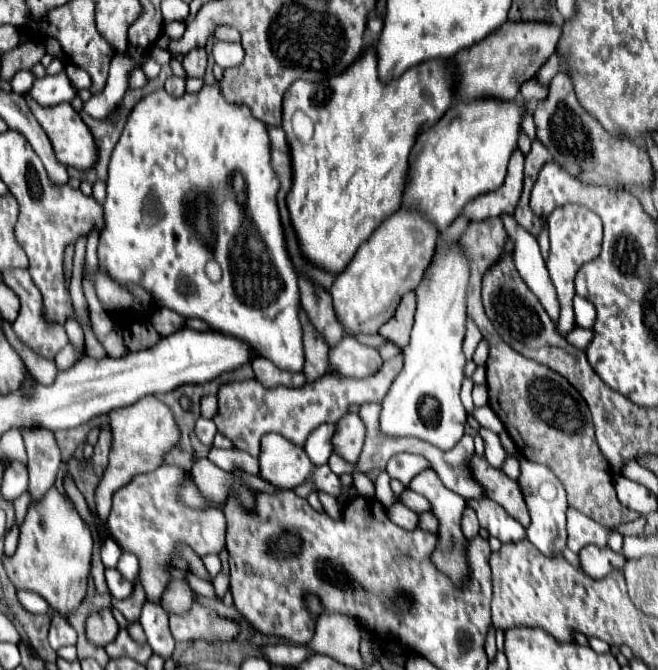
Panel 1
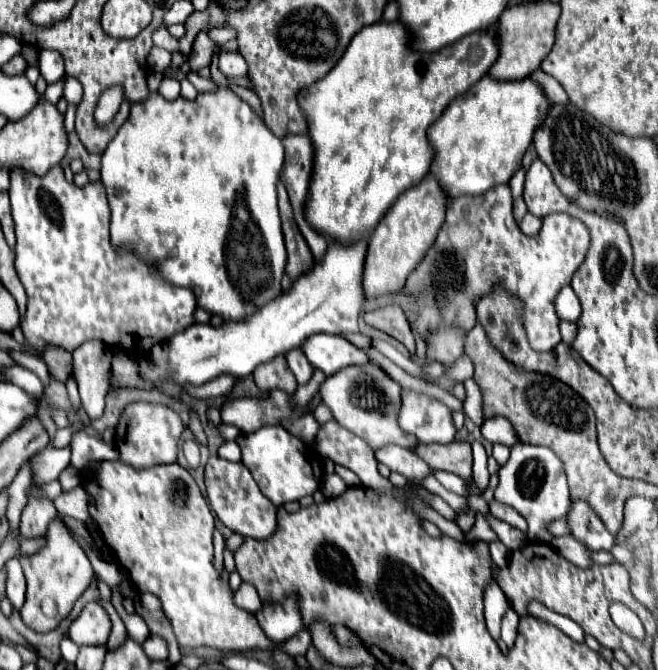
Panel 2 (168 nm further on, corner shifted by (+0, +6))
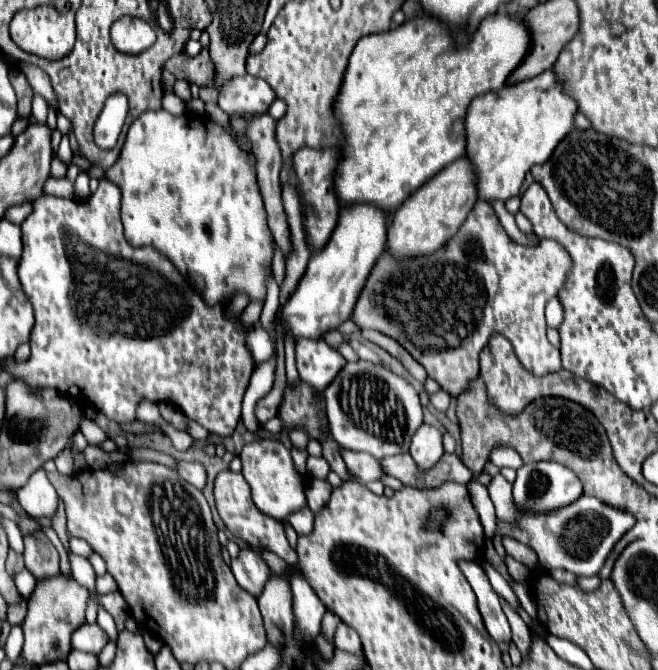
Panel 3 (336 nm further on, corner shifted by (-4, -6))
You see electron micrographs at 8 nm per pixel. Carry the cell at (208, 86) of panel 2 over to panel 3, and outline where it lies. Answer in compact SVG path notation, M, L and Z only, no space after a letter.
M253 114L253 116L229 116L231 126L243 134L251 146L253 152L257 152L257 162L259 162L259 180L261 180L261 194L265 196L265 206L269 212L269 228L275 236L275 242L279 246L279 250L289 256L291 252L291 232L289 232L289 224L287 224L287 214L283 208L283 198L281 198L281 184L279 184L279 172L283 168L281 162L281 152L277 148L275 142L275 120L269 114Z

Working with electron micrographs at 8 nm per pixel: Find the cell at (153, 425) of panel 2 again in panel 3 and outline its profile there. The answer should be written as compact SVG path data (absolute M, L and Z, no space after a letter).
M179 460L177 466L175 466L175 470L177 470L177 474L179 474L183 480L187 480L189 484L193 484L193 486L197 486L197 488L203 488L203 486L205 486L205 468L203 468L201 464Z

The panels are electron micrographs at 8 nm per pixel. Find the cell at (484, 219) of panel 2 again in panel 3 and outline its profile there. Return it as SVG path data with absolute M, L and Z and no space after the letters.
M477 200L465 224L437 252L417 256L413 260L389 260L383 252L357 300L353 320L361 328L373 328L395 338L417 362L425 366L427 374L437 380L443 390L455 396L465 390L469 380L477 378L479 352L495 332L511 340L517 358L529 372L543 376L561 370L561 354L547 340L545 304L565 286L571 268L573 260L563 244L543 239L536 247L529 248L513 242L503 230L493 206L487 200Z

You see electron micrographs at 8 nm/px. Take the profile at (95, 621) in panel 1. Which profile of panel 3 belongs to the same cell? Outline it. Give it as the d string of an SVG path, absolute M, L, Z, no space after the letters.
M83 624L73 632L73 638L71 638L71 646L75 650L89 652L89 654L99 654L107 642L109 642L109 636L97 624Z

